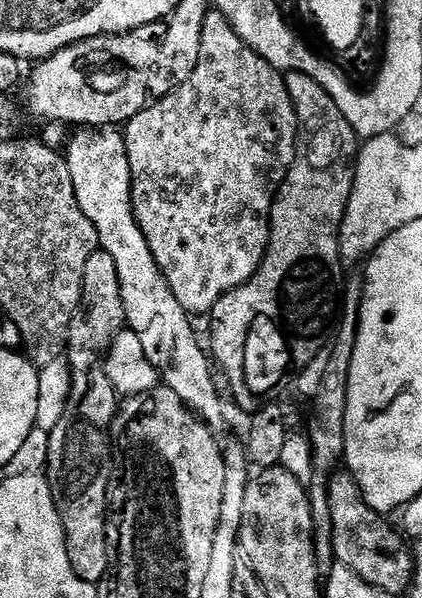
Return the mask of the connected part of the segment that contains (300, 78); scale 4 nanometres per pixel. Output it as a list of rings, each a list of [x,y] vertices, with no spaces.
[[[291,72],[285,74],[285,79],[298,116],[298,150],[270,212],[270,246],[254,278],[224,295],[208,314],[209,352],[217,368],[218,365],[222,368],[235,403],[250,410],[255,408],[257,397],[268,396],[285,379],[289,369],[302,370],[324,348],[322,340],[326,337],[326,328],[339,312],[340,294],[344,289],[340,231],[352,195],[354,166],[358,163],[360,148],[358,134],[319,81],[303,73]]]

